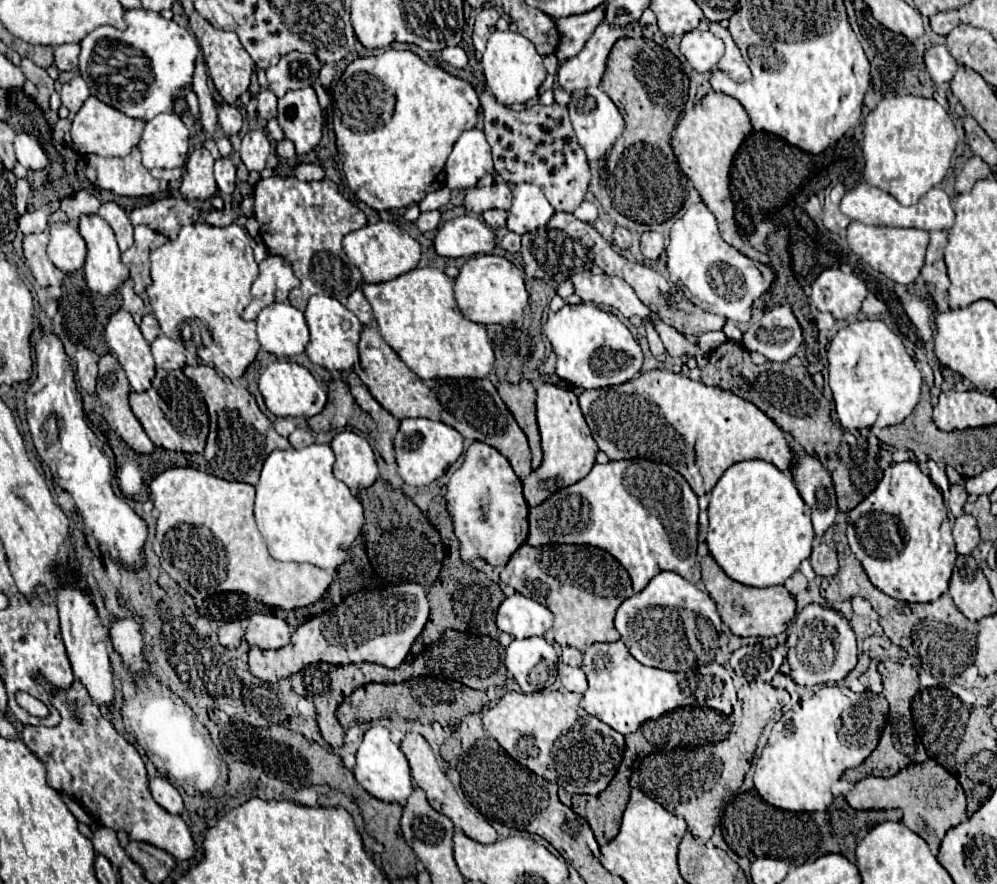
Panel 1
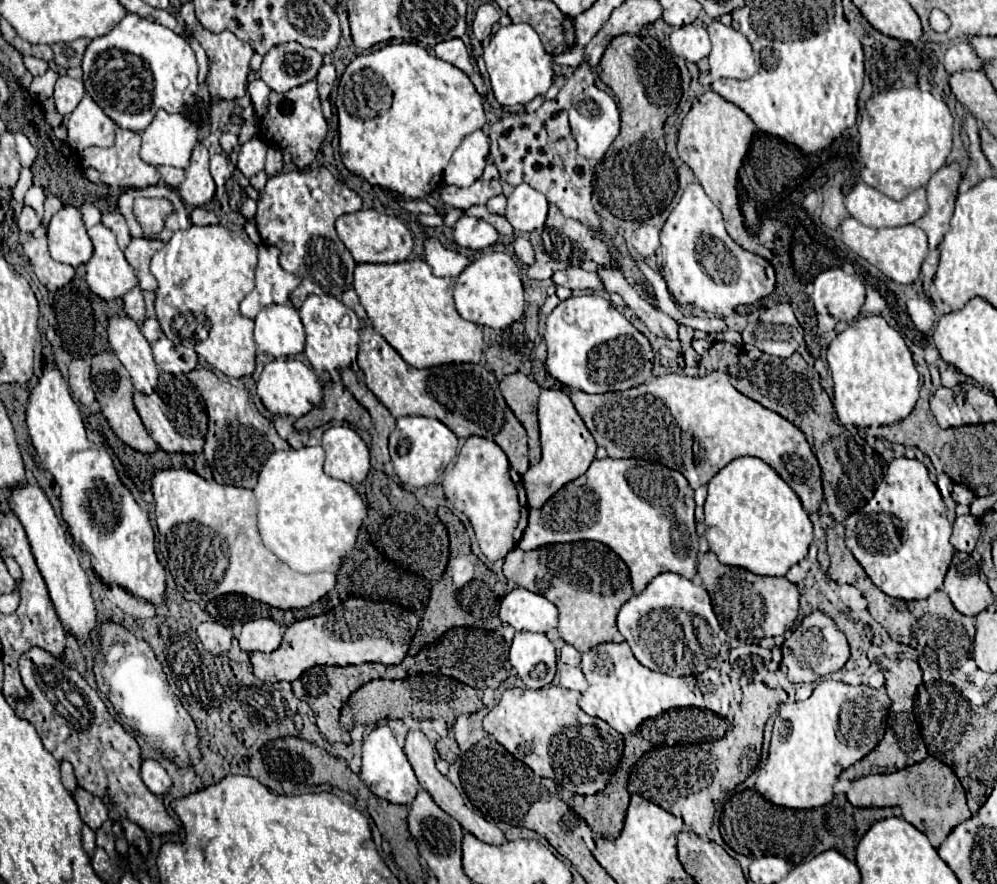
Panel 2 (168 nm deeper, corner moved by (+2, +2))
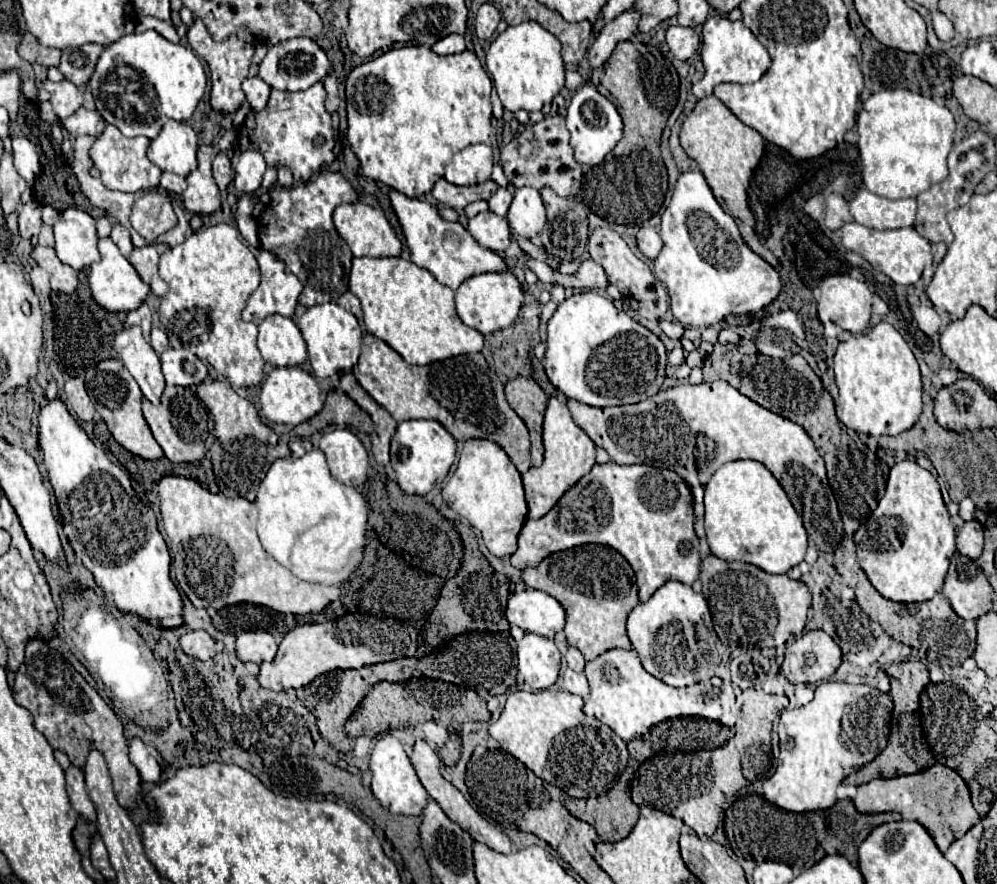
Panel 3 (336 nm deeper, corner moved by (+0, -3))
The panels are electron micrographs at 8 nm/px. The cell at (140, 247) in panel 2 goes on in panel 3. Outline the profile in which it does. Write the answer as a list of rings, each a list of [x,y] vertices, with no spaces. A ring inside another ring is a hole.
[[[157,244],[145,245],[141,249],[135,247],[129,257],[129,263],[135,267],[135,271],[139,273],[143,283],[147,283],[151,287],[153,295],[165,295],[169,291],[169,287],[158,274],[160,252],[157,247]]]

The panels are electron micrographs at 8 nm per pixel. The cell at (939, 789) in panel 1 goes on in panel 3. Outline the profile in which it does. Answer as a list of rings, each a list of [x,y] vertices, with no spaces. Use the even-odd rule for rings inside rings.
[[[935,763],[933,767],[913,775],[901,775],[893,779],[873,779],[865,785],[859,785],[853,803],[859,813],[897,811],[903,815],[903,819],[921,823],[943,853],[955,839],[963,837],[981,819],[971,805],[965,781],[953,769],[941,763]]]

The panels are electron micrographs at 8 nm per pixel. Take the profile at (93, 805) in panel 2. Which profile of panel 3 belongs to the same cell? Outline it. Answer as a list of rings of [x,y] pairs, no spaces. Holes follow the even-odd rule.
[[[71,765],[71,767],[65,771],[65,779],[67,779],[67,793],[69,793],[69,799],[71,799],[73,809],[79,813],[81,819],[93,823],[93,821],[97,819],[97,813],[95,813],[93,801],[91,801],[89,795],[87,795],[83,771],[79,771],[77,767]]]

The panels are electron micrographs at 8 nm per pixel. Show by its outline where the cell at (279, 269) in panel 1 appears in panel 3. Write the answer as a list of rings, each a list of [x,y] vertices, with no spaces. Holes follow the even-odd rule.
[[[265,249],[259,251],[257,261],[261,269],[261,285],[249,297],[243,309],[243,319],[259,325],[267,315],[279,313],[291,317],[297,297],[303,291],[301,281],[285,271],[285,263],[277,255]]]

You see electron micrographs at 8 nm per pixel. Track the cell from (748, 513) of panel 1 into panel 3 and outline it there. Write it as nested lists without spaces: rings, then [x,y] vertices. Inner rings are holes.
[[[733,461],[725,463],[705,485],[705,531],[711,553],[723,561],[745,561],[757,565],[765,573],[787,573],[799,565],[807,551],[807,531],[787,493],[759,461]]]

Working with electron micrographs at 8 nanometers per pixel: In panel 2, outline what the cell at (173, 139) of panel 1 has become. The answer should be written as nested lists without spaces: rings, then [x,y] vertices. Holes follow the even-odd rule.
[[[159,110],[141,136],[141,158],[145,162],[153,166],[187,168],[191,150],[197,144],[197,126],[181,114]]]

